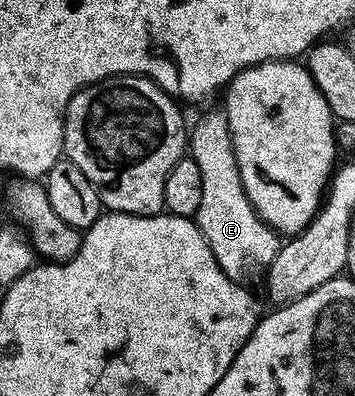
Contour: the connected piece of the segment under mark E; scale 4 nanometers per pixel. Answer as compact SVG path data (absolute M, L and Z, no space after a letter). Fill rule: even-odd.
M226 110L207 111L195 124L190 124L189 157L193 161L197 161L197 166L201 169L201 205L197 216L201 233L205 237L205 241L209 241L209 249L213 249L213 257L217 257L225 274L236 281L248 281L247 279L254 277L255 271L262 272L270 267L273 257L277 257L279 252L281 236L255 212L254 205L249 201L249 197L241 185L241 177L231 144L231 135L227 131Z

